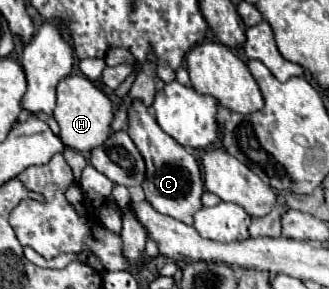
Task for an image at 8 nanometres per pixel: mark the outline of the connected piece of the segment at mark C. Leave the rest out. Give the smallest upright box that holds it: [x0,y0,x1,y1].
[129,103,203,225]

